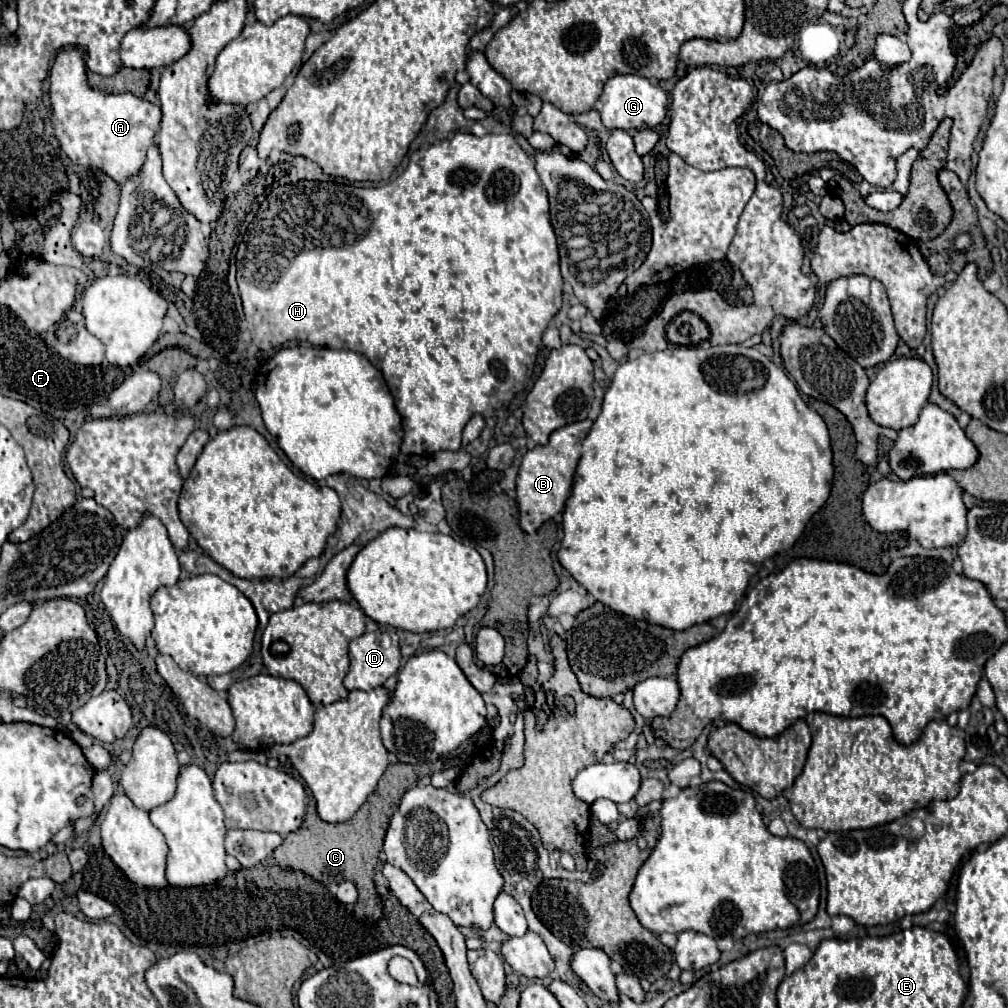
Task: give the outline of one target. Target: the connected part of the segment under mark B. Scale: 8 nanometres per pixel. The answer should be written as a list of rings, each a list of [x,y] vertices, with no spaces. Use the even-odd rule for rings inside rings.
[[[591,420],[575,422],[559,428],[549,436],[545,446],[535,446],[523,456],[517,474],[517,504],[519,504],[519,524],[525,532],[535,532],[545,520],[559,514],[571,492],[575,466],[581,456],[581,442],[591,430]]]

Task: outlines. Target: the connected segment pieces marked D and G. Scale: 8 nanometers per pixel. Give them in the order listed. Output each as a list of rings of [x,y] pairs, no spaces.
[[[379,628],[375,632],[365,632],[363,636],[355,638],[349,644],[349,660],[351,668],[343,680],[347,690],[373,690],[377,686],[383,686],[383,682],[389,676],[393,676],[401,666],[397,632],[393,628]]]
[[[617,74],[613,76],[601,94],[601,120],[603,126],[609,130],[621,128],[621,130],[643,130],[643,128],[655,128],[659,122],[663,122],[667,114],[667,94],[653,84],[651,80],[635,74]]]

